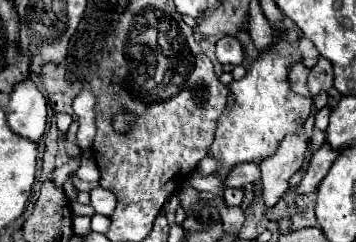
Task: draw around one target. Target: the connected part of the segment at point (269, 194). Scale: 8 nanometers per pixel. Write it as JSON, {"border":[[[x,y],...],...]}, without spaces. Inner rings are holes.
{"border":[[[301,128],[295,136],[283,138],[277,152],[263,160],[261,166],[261,186],[263,186],[263,200],[265,208],[273,208],[277,200],[289,188],[289,178],[299,170],[303,164],[303,154],[307,148],[305,130]]]}

